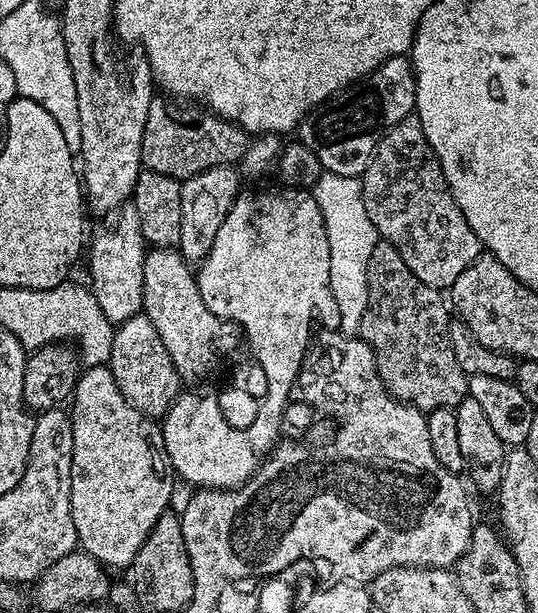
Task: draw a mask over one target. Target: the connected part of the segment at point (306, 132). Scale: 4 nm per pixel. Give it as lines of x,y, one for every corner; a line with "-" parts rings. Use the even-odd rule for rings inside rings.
410,57
385,60
366,78
340,90
326,108
316,114
306,114
297,127
298,141
315,151
326,173
359,178
366,172
385,132
401,120
412,117
416,92
415,67

